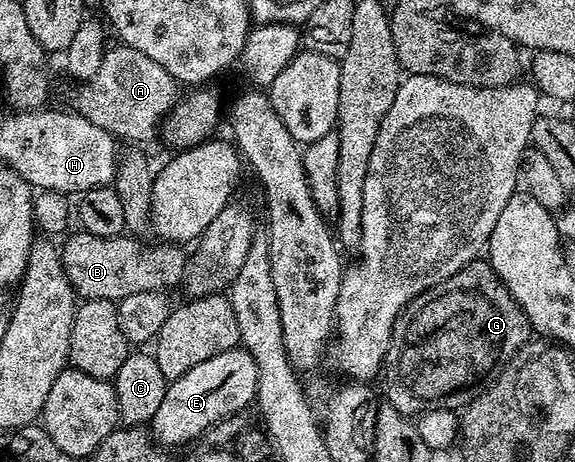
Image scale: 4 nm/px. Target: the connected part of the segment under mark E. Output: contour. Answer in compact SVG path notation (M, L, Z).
M242 346L230 348L181 374L181 378L170 381L165 390L165 399L161 401L161 407L157 414L153 414L149 425L149 431L156 444L166 446L166 444L187 444L190 440L202 437L211 431L211 427L217 422L221 422L227 416L234 416L242 413L243 407L254 401L257 390L257 362Z

